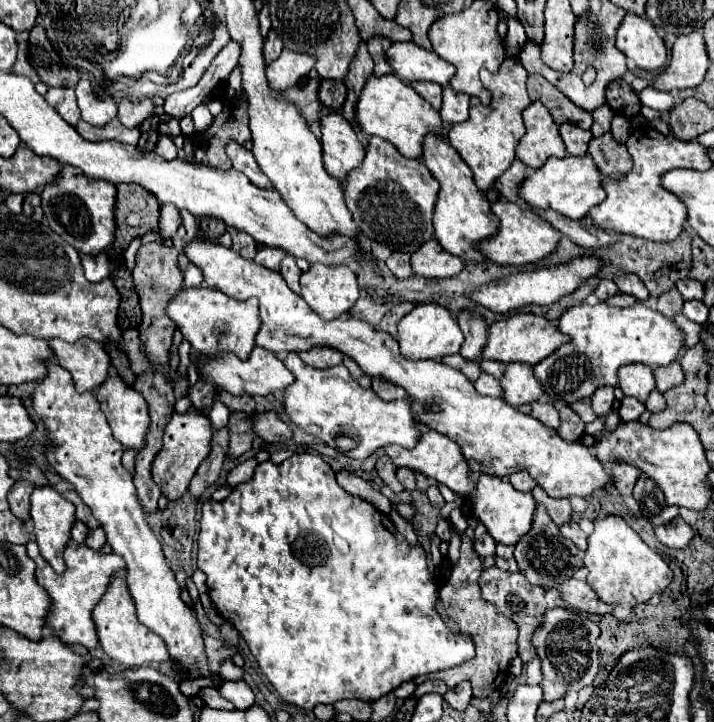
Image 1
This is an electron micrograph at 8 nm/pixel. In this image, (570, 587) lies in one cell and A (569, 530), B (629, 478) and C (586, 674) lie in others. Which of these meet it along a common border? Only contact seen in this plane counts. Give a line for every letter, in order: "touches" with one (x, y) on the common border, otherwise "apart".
A: apart
B: apart
C: touches (578, 608)

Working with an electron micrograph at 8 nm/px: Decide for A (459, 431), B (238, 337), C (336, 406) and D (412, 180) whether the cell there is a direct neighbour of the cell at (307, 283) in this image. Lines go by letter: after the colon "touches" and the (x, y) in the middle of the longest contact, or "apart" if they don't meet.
A: touches (316, 312)
B: apart
C: apart
D: apart

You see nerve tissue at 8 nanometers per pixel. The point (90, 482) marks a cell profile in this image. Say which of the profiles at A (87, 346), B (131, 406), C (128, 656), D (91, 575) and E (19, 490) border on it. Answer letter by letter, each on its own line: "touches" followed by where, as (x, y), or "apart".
A: touches (70, 377)
B: touches (107, 421)
C: touches (141, 621)
D: touches (121, 558)
E: apart

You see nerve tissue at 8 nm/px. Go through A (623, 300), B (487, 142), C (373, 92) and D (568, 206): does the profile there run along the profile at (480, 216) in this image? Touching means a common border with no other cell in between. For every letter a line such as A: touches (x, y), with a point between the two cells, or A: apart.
A: apart
B: touches (465, 164)
C: touches (425, 135)
D: apart

